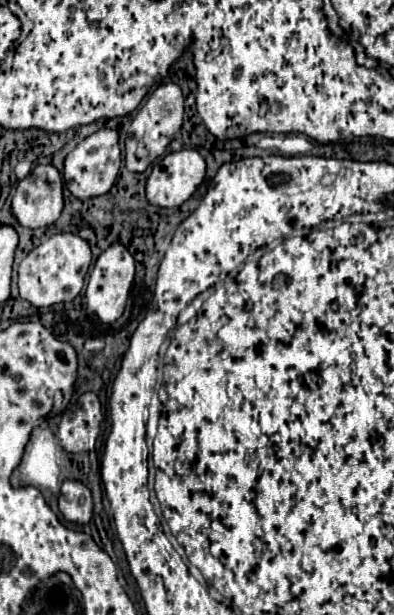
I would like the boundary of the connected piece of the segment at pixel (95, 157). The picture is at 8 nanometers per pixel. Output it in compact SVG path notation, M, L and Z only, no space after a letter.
M100 129L98 133L80 141L78 147L66 155L66 159L64 159L64 185L78 199L98 197L98 195L104 195L110 191L110 187L116 181L118 169L120 169L118 133L114 129Z

